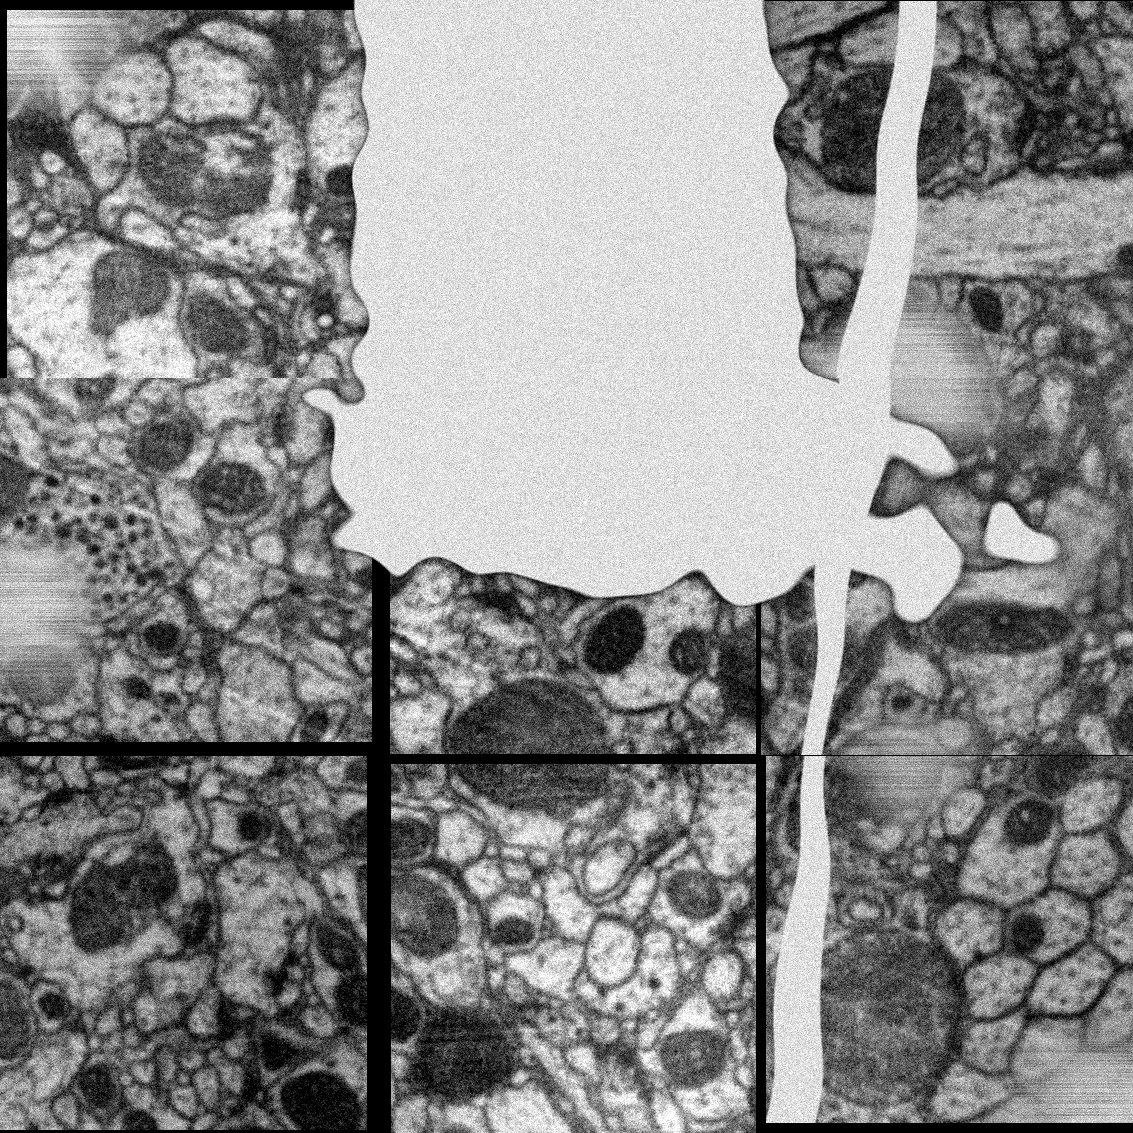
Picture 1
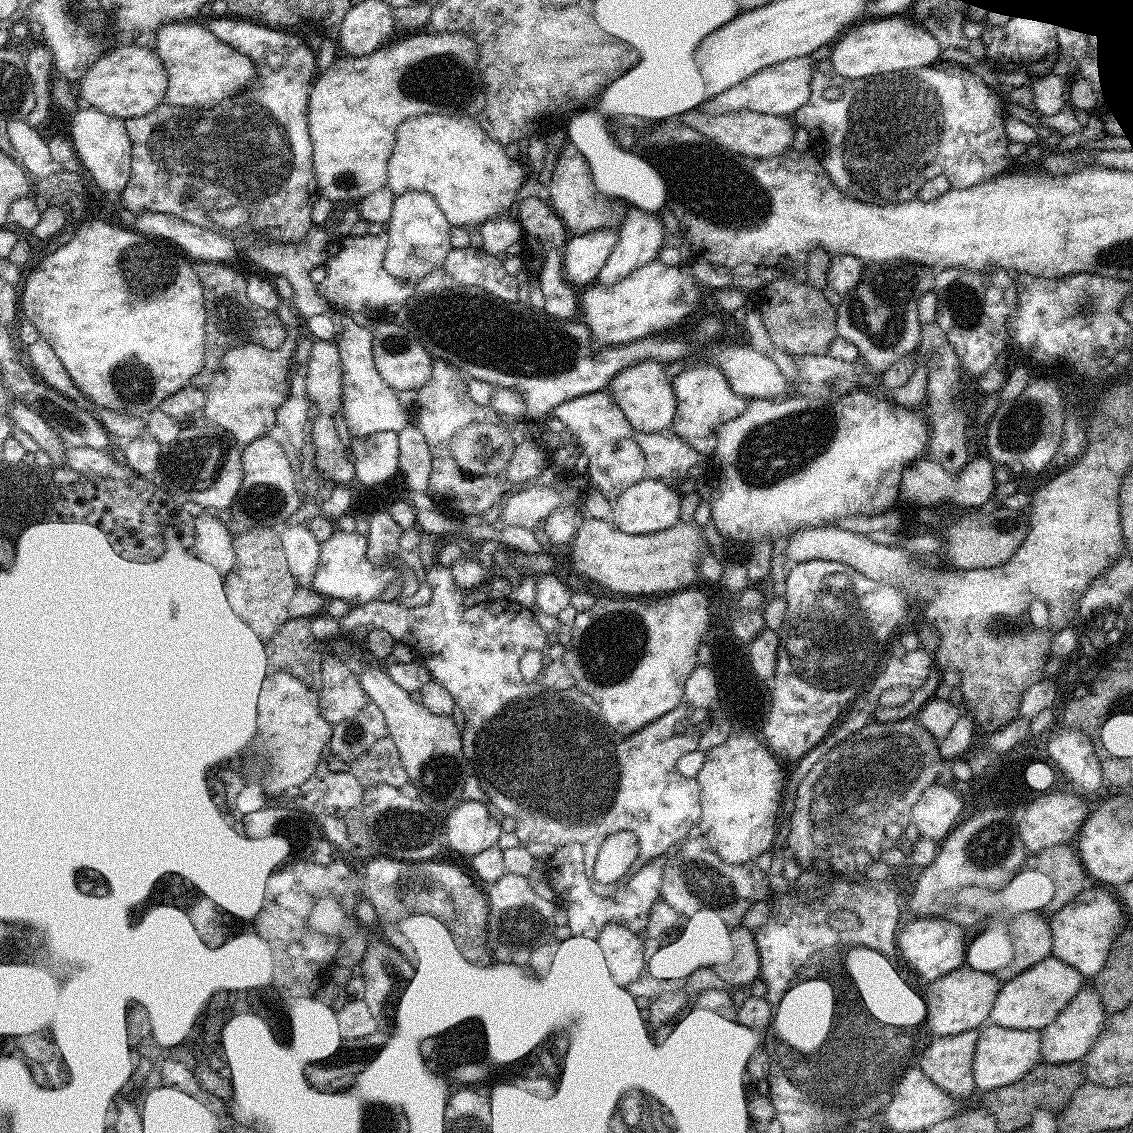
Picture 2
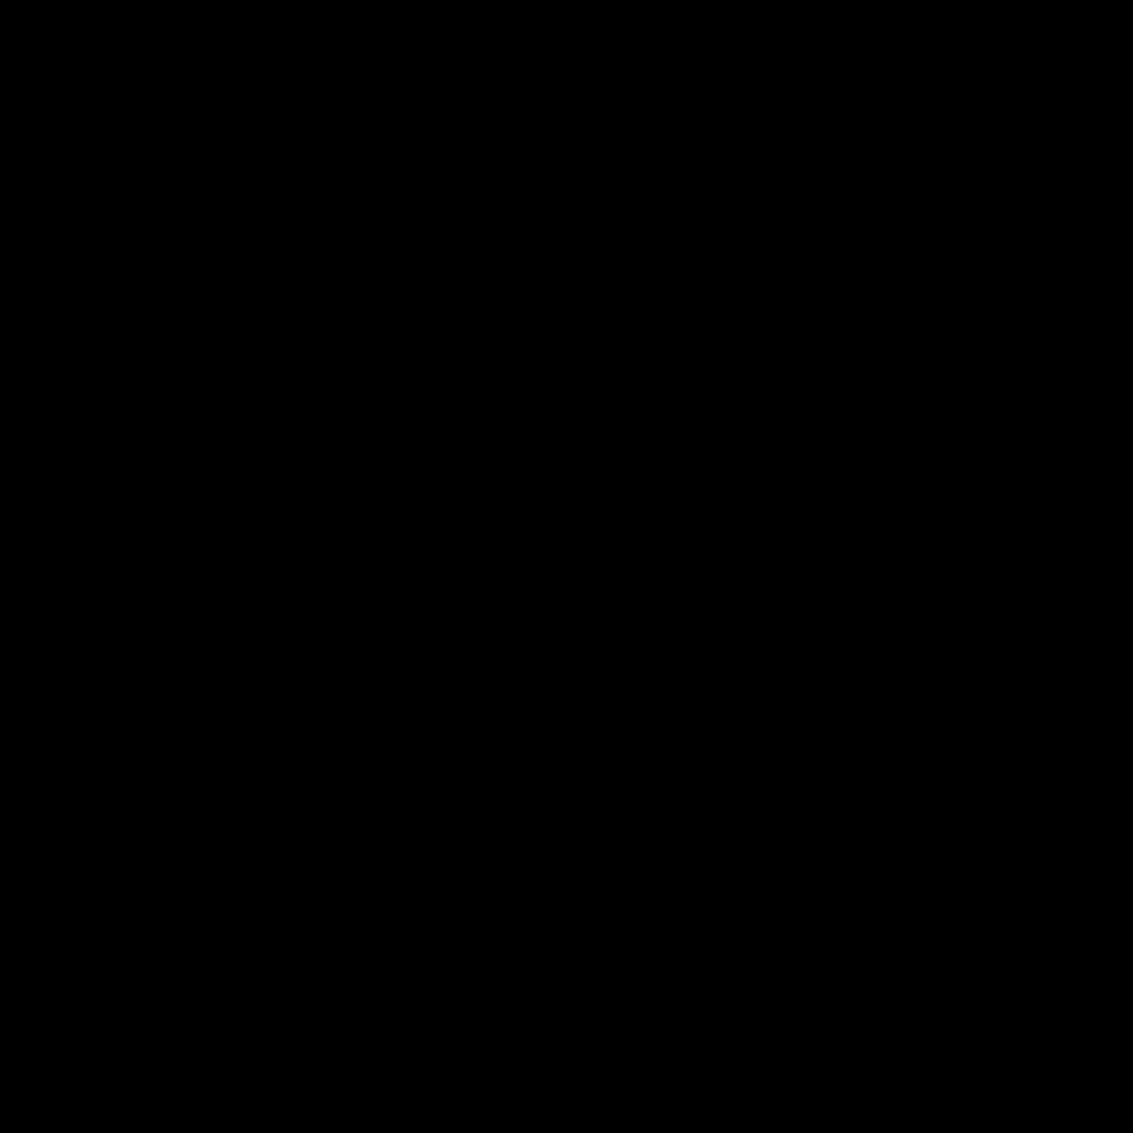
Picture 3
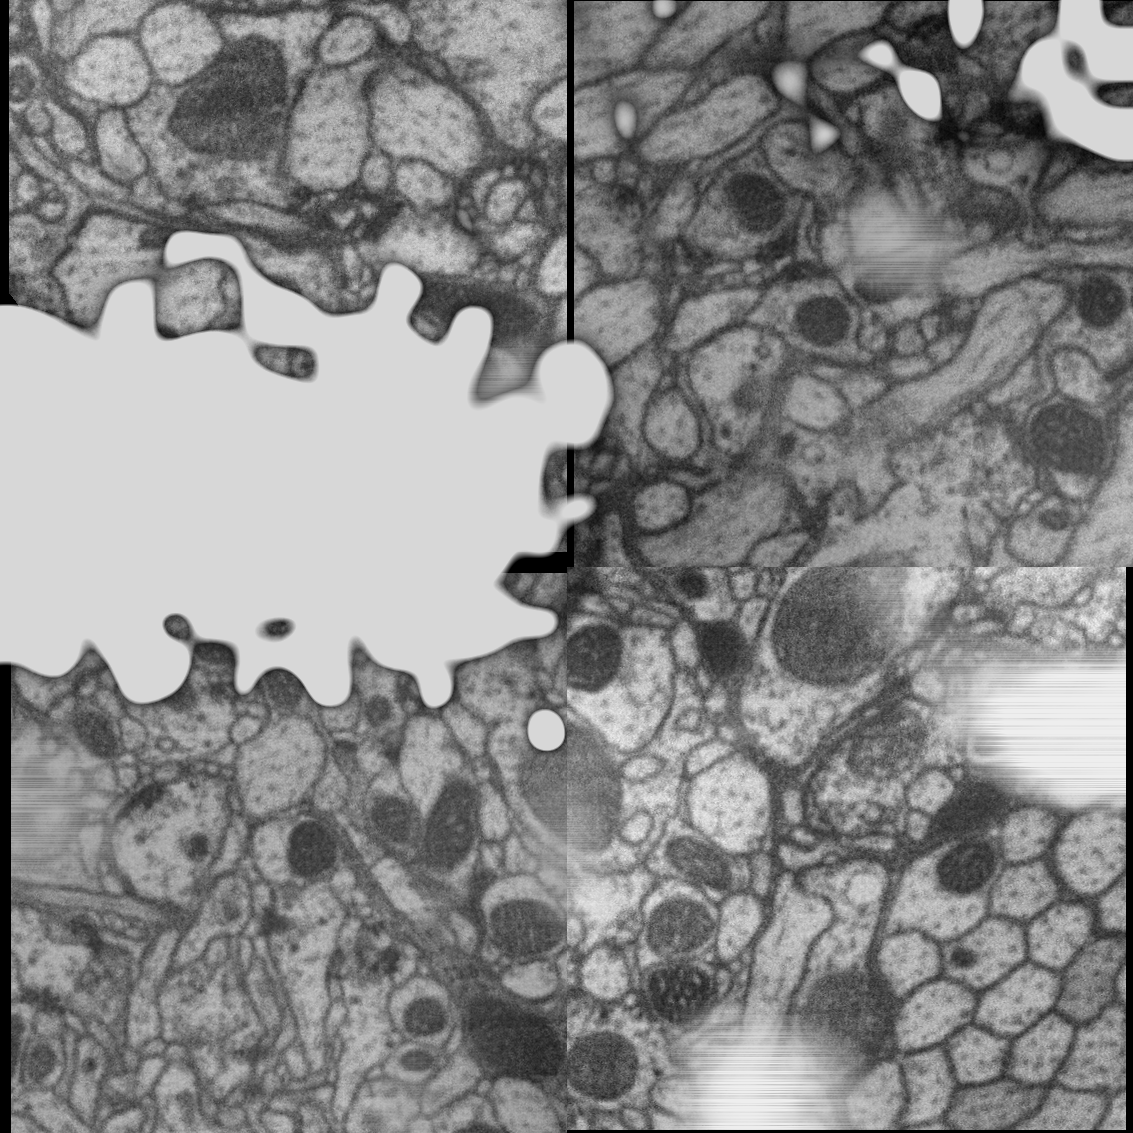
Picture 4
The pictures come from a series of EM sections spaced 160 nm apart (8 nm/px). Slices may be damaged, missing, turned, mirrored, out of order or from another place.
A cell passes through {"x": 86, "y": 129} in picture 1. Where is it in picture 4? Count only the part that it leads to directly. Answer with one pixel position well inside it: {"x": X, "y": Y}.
{"x": 120, "y": 155}

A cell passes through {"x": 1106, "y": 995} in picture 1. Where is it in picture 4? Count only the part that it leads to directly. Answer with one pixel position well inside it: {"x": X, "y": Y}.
{"x": 1034, "y": 1057}

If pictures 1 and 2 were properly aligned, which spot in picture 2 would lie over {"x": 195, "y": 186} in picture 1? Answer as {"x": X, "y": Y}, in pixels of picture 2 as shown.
{"x": 203, "y": 178}

